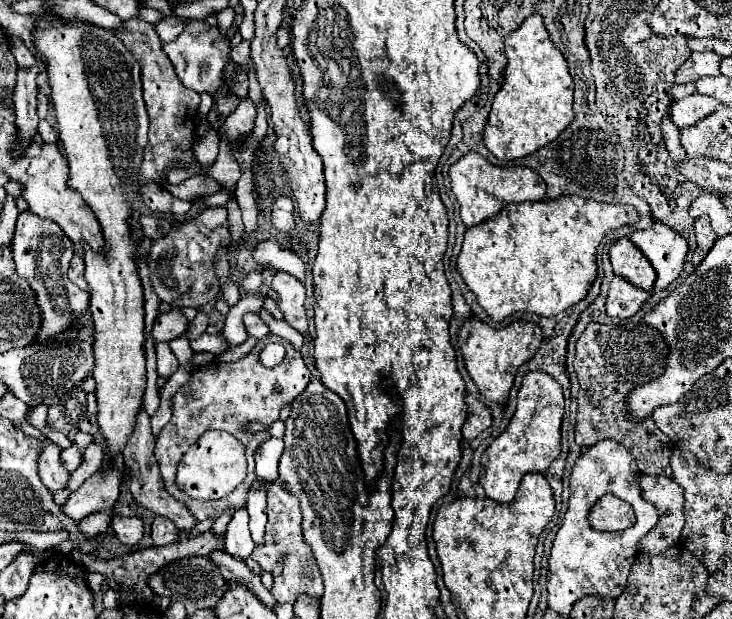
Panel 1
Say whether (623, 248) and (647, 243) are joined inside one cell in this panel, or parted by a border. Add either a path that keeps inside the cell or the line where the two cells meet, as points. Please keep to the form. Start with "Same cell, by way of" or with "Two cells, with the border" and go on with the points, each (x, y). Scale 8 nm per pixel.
Two cells, with the border (630, 238), (630, 241), (642, 251), (644, 257), (648, 259), (649, 264), (656, 272), (656, 282), (652, 292)

